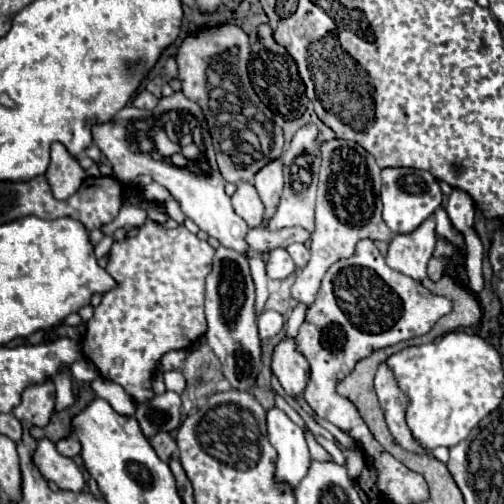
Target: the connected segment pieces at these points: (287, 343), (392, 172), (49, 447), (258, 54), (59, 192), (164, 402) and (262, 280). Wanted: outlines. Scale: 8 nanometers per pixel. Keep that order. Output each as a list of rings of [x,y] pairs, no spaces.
[[[282,338],[282,342],[274,348],[272,372],[292,400],[298,400],[304,394],[310,370],[306,358],[296,350],[294,338]]]
[[[384,168],[382,170],[382,218],[394,234],[410,234],[416,230],[442,202],[438,180],[424,170],[414,168]]]
[[[42,438],[38,442],[34,462],[36,462],[38,470],[42,472],[42,476],[46,480],[56,482],[58,488],[80,492],[84,488],[84,484],[86,484],[80,468],[74,464],[74,460],[62,456],[56,450],[56,444],[50,442],[48,438]]]
[[[260,24],[256,30],[258,30],[258,42],[252,46],[252,60],[250,60],[252,86],[254,86],[256,94],[260,96],[260,100],[274,114],[280,114],[284,120],[300,118],[308,110],[310,100],[304,94],[304,82],[298,76],[296,64],[294,64],[292,56],[280,44],[274,42],[272,28],[268,24]]]
[[[60,142],[52,144],[50,156],[52,156],[52,160],[48,164],[46,178],[48,178],[48,184],[50,184],[52,196],[56,200],[66,200],[80,188],[82,180],[86,178],[86,172],[78,164],[78,160],[72,158]]]
[[[176,392],[156,394],[148,402],[136,404],[136,420],[146,438],[158,432],[174,432],[182,424],[182,402]]]
[[[250,250],[248,252],[248,262],[250,262],[250,270],[252,270],[252,278],[254,278],[254,284],[256,284],[256,314],[262,314],[264,312],[264,304],[268,300],[268,276],[266,276],[266,268],[264,268],[264,262],[262,258]]]

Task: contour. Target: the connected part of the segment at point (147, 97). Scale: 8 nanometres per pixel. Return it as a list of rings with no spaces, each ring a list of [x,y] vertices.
[[[140,92],[134,100],[132,100],[132,106],[136,106],[136,108],[142,108],[142,110],[154,110],[156,108],[156,104],[158,104],[158,98],[156,96],[152,96],[150,92]]]

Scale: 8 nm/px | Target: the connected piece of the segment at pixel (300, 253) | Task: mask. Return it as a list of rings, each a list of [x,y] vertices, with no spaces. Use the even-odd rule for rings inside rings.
[[[290,244],[286,250],[288,250],[288,254],[292,256],[292,260],[296,262],[298,268],[304,268],[306,266],[306,262],[310,258],[310,250],[304,244]]]

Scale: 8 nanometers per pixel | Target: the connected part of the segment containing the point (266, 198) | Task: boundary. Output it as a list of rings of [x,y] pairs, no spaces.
[[[274,160],[268,166],[264,166],[254,178],[252,178],[252,186],[256,188],[258,196],[262,198],[266,210],[264,210],[264,222],[272,218],[272,214],[276,212],[280,194],[282,194],[282,186],[284,186],[284,176],[282,176],[282,162]]]

